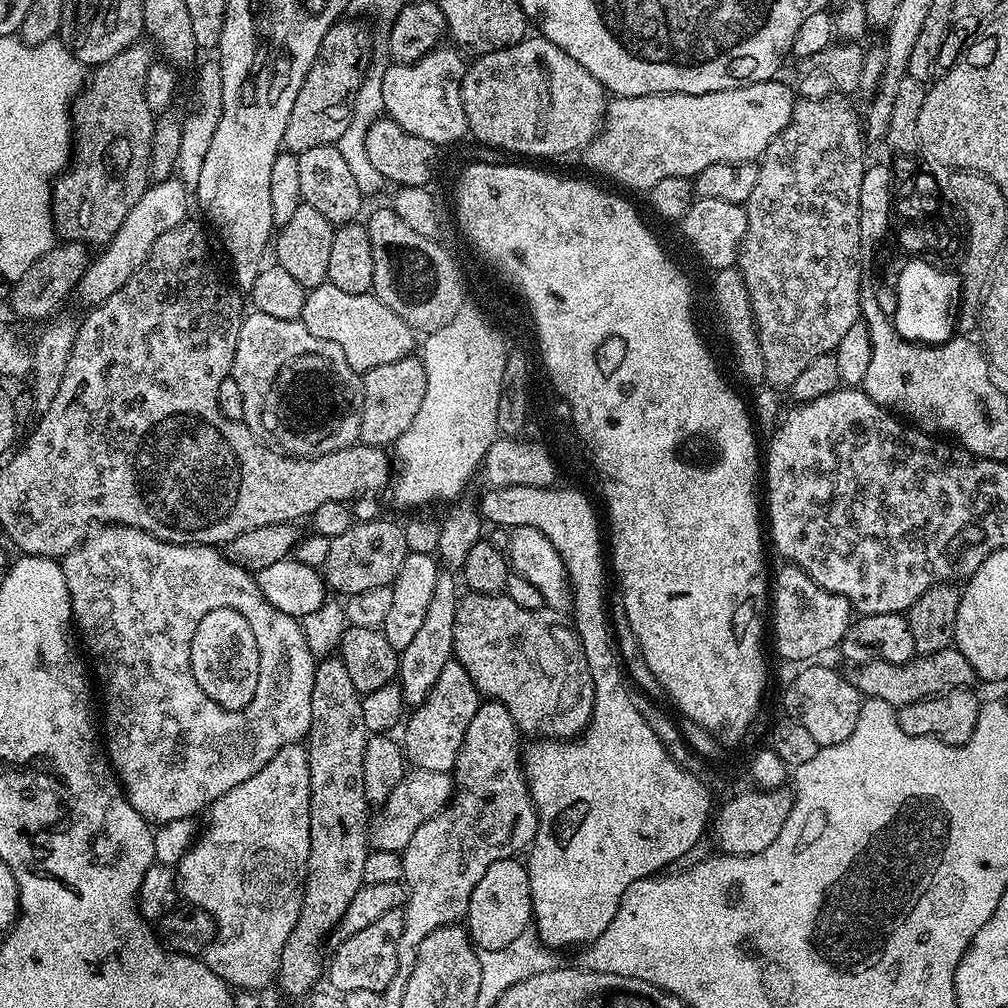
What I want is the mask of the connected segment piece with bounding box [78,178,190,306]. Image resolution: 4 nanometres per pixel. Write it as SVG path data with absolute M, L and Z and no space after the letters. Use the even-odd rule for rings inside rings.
M169 178L166 180L157 180L149 183L148 188L130 206L130 214L126 214L126 222L122 222L120 229L114 234L114 238L103 245L100 257L93 259L88 268L84 271L84 277L80 279L78 285L78 297L87 306L95 306L106 302L114 290L126 286L130 278L146 262L150 250L154 250L154 242L166 234L166 230L174 230L174 226L183 224L189 219L188 200L190 204L190 188L183 180L179 178Z

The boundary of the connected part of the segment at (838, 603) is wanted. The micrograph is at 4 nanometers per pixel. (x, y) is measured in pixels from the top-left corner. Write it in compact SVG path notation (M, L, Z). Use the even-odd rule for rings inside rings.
M785 563L783 567L784 569L782 569L781 572L777 574L777 576L775 573L774 583L770 588L770 632L771 635L772 632L774 635L776 635L776 652L784 660L804 660L800 662L812 662L817 658L820 658L820 655L822 655L823 652L828 652L831 650L831 648L833 651L833 649L839 645L840 639L843 638L843 636L846 634L848 627L852 625L852 621L854 619L854 609L850 601L848 601L846 598L842 598L838 594L834 594L830 590L826 590L818 584L815 584L813 580L811 580L810 577L804 573L803 570L801 570L801 568L797 568L796 565Z

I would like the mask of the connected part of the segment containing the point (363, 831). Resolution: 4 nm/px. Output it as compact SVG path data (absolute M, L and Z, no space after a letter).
M339 655L323 657L316 665L314 674L314 694L312 695L312 725L306 737L308 761L310 762L310 858L308 878L304 883L304 901L298 922L282 946L282 958L278 973L278 988L285 997L307 997L326 972L326 964L320 961L320 947L346 914L350 898L358 894L364 883L364 867L370 851L370 801L363 788L363 754L370 733L363 721L362 693L354 690L354 682L346 671Z

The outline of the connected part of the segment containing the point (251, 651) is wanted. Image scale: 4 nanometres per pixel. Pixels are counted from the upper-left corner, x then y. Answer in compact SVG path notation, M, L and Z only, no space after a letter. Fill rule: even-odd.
M210 610L210 614L198 622L198 630L194 630L194 642L190 642L190 666L198 686L202 686L204 693L223 708L237 710L243 704L244 707L251 705L258 686L260 655L250 622L246 622L238 610Z

